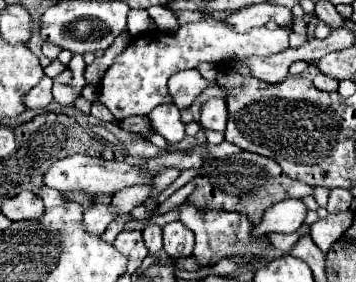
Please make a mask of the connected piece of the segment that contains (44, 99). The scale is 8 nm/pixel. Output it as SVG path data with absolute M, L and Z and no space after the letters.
M43 77L33 89L29 89L25 95L23 95L23 103L31 109L43 109L51 103L53 95L51 95L51 85L53 81L49 77Z

